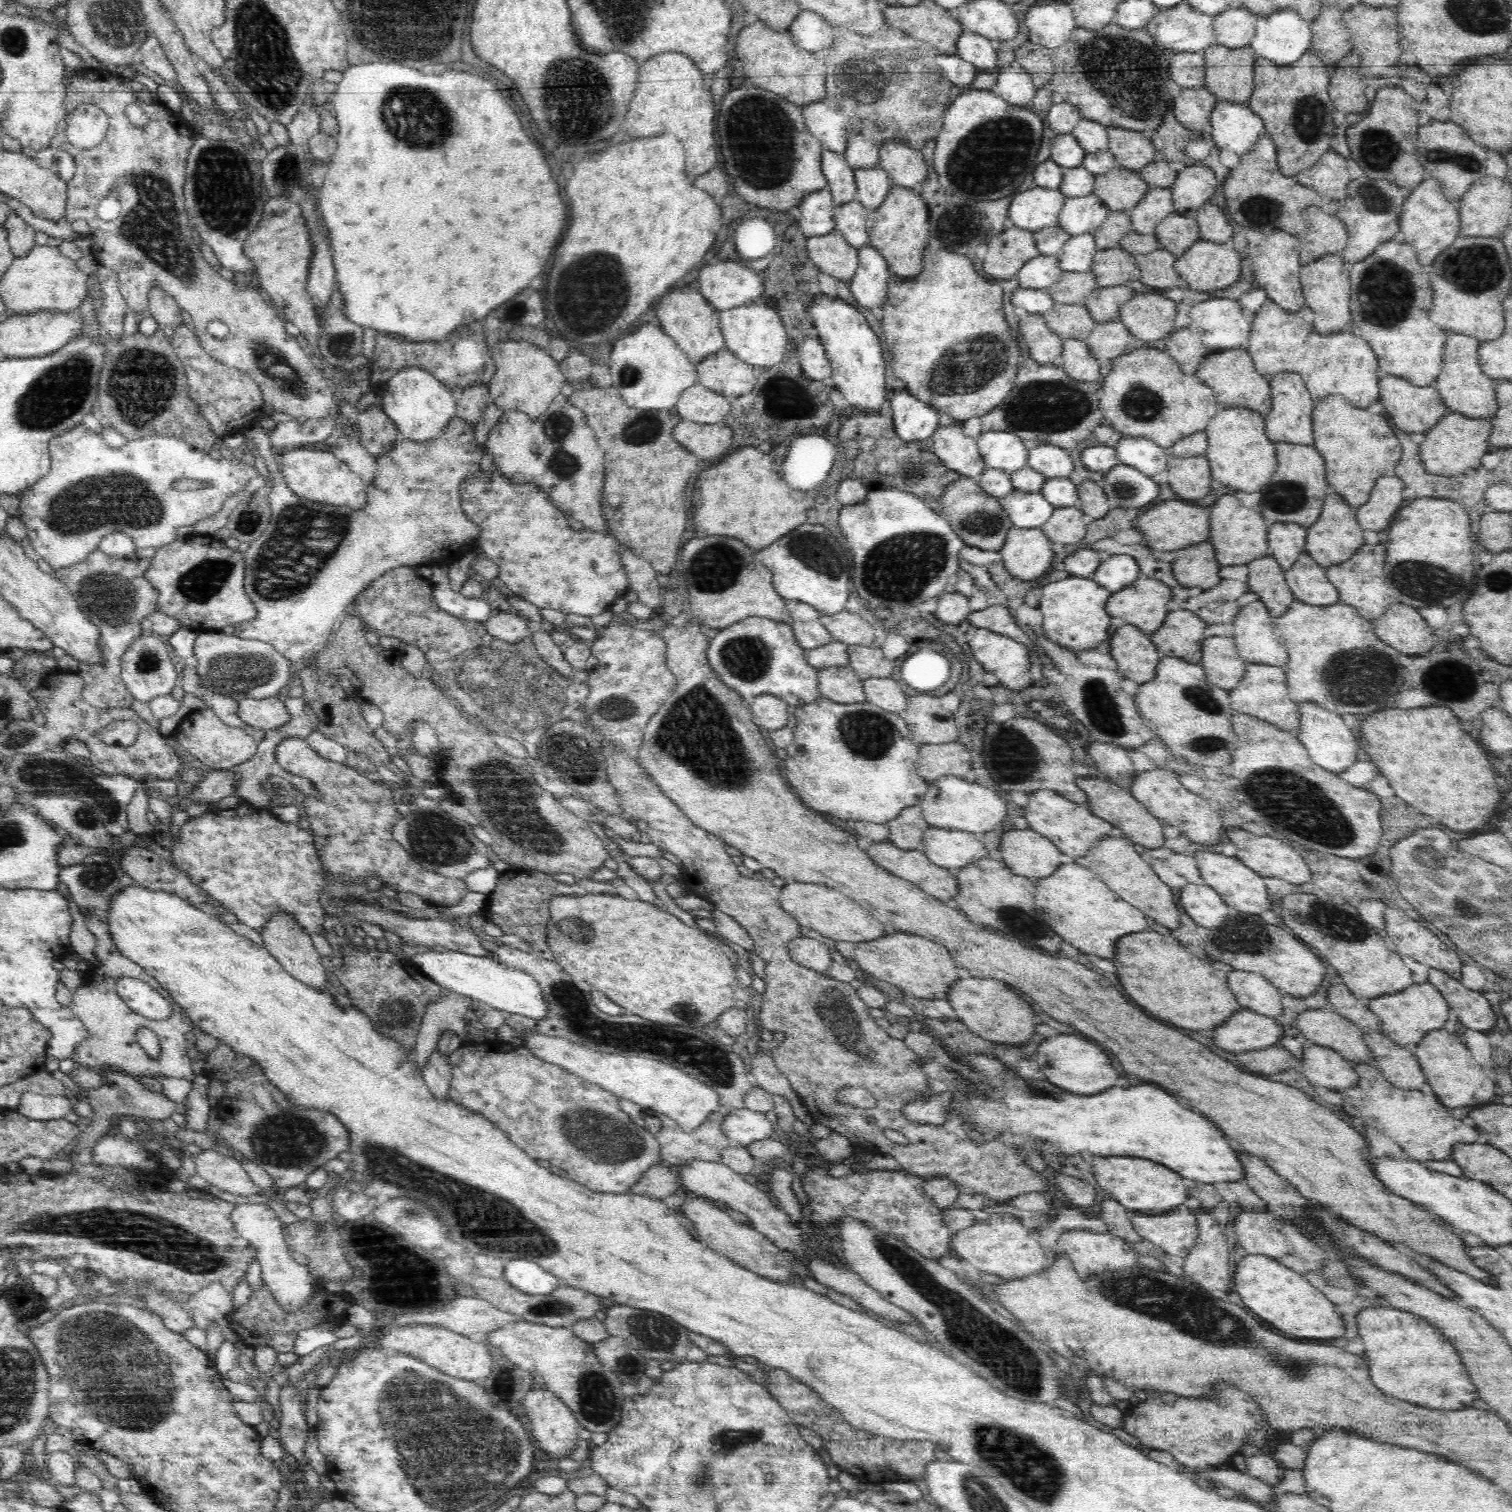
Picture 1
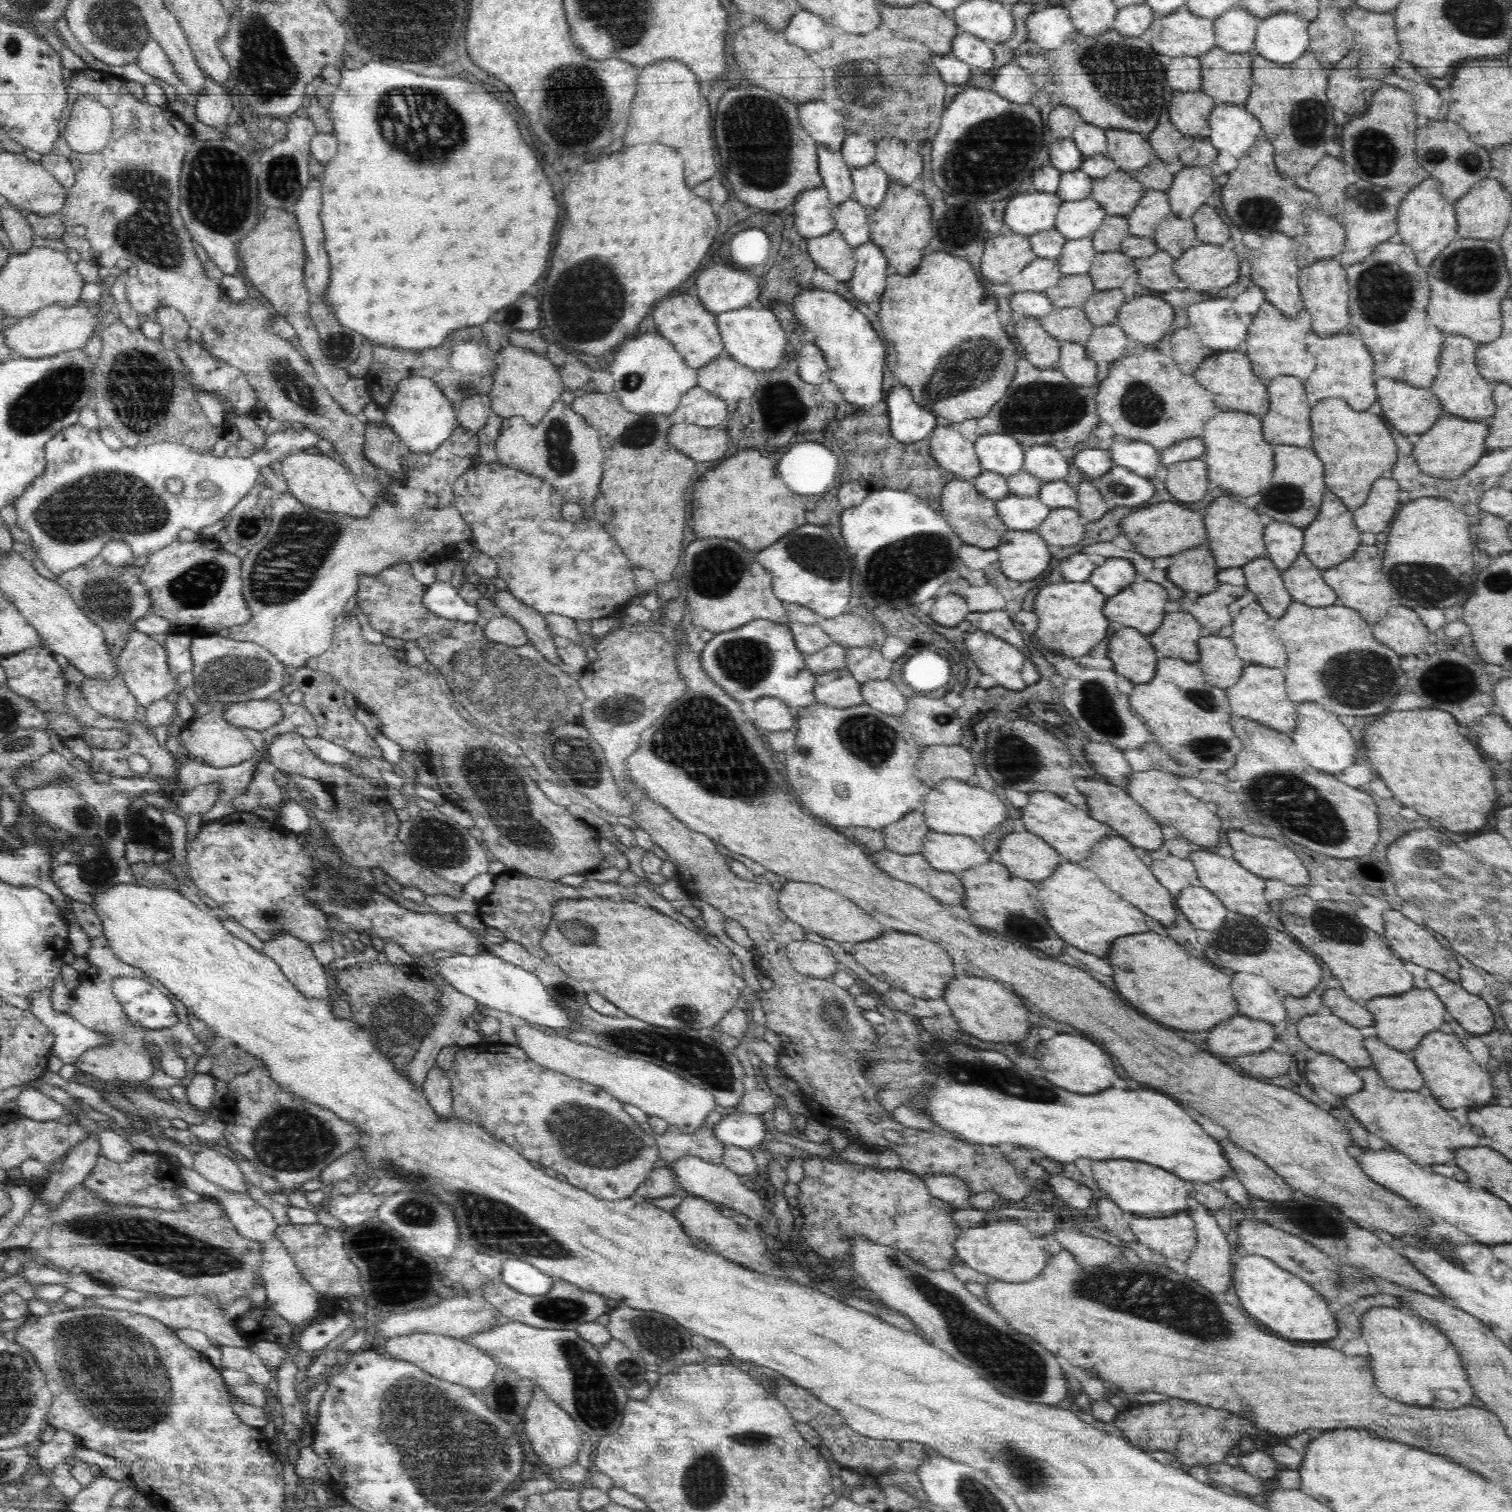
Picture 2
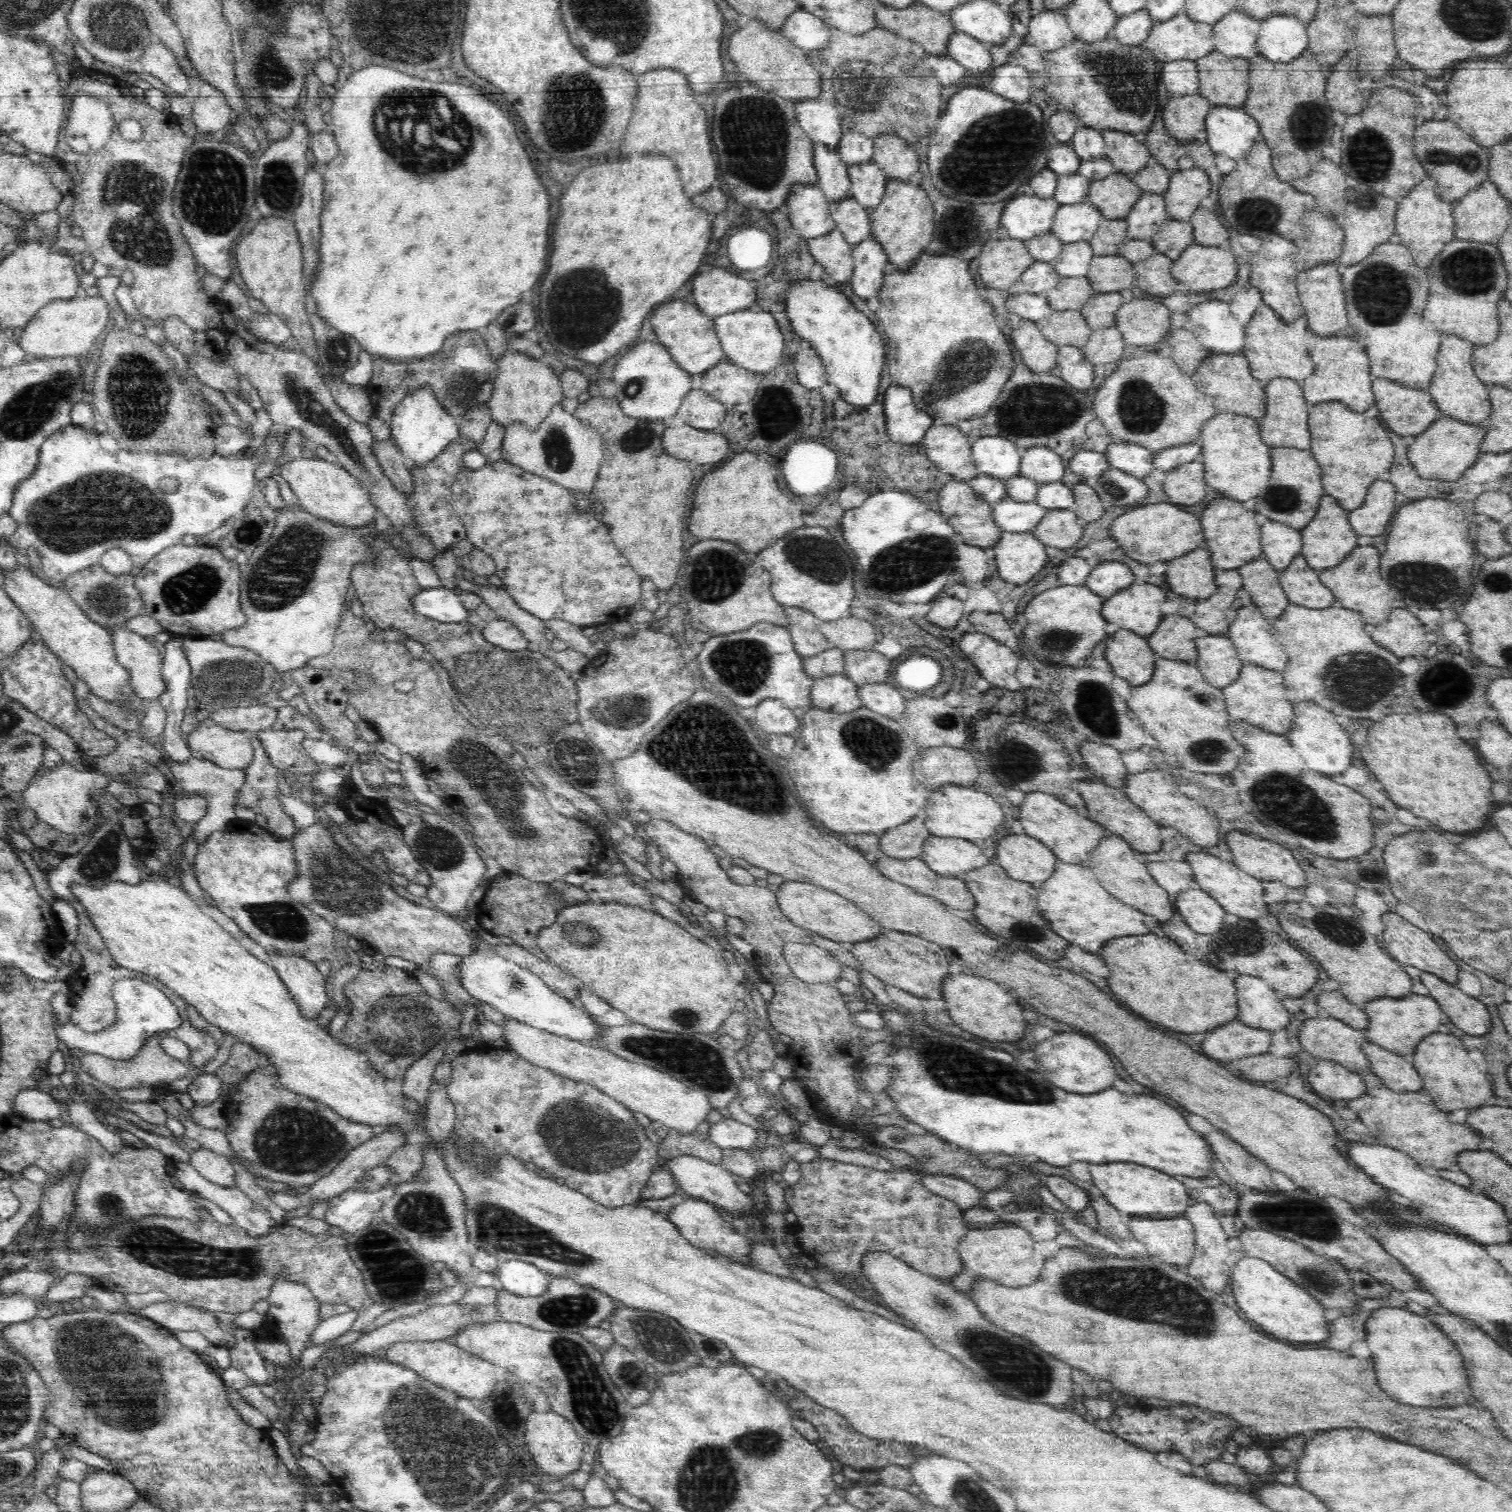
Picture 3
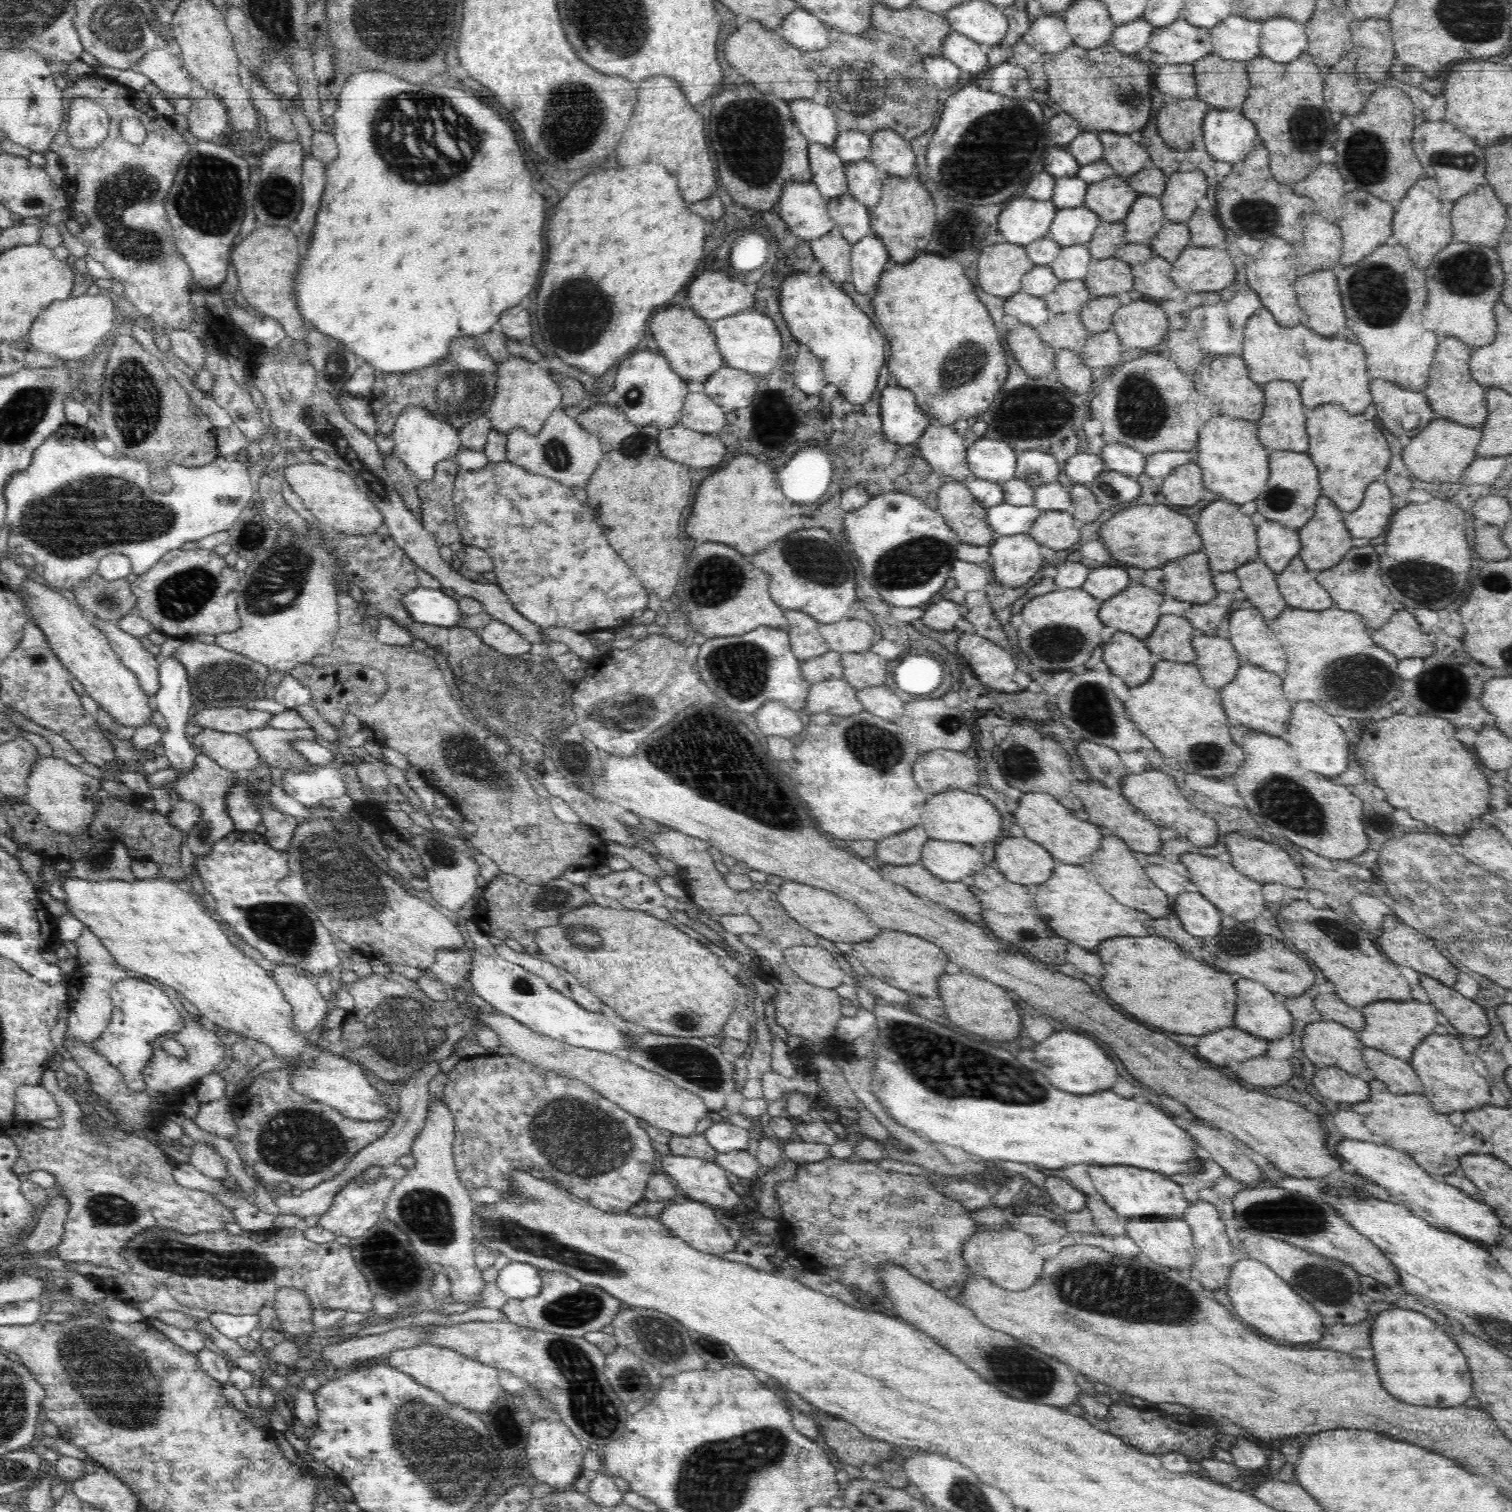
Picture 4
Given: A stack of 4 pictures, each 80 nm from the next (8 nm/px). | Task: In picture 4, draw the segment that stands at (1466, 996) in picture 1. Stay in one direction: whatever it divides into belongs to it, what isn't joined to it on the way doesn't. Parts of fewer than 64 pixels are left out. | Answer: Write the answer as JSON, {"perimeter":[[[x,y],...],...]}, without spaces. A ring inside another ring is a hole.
{"perimeter":[[[1420,973],[1419,980],[1419,984],[1429,996],[1430,1003],[1461,1035],[1473,1038],[1490,1032],[1488,1017],[1479,1004],[1427,974]]]}

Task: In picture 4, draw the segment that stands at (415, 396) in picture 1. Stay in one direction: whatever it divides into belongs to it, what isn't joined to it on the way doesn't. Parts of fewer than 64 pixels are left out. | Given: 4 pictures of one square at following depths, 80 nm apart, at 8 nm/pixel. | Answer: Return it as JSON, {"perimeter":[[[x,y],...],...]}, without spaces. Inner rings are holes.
{"perimeter":[[[419,404],[406,406],[406,410],[398,416],[398,420],[394,424],[392,435],[394,443],[396,443],[395,457],[410,469],[419,482],[432,480],[432,476],[436,472],[436,464],[446,458],[457,456],[463,449],[459,431],[447,422],[434,418],[427,412],[427,408],[419,406]]]}

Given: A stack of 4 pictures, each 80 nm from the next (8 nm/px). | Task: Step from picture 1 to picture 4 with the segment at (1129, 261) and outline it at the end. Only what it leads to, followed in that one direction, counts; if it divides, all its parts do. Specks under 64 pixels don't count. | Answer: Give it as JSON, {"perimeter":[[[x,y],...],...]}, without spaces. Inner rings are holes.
{"perimeter":[[[1093,258],[1083,278],[1093,298],[1117,296],[1133,289],[1131,265],[1118,258]]]}

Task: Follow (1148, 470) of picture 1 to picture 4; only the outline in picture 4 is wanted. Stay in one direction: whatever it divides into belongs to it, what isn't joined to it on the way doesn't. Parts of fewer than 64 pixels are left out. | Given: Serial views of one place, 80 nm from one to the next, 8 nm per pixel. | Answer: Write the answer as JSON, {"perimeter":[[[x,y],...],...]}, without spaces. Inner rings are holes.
{"perimeter":[[[1107,443],[1102,447],[1100,457],[1108,470],[1112,469],[1137,478],[1144,472],[1147,455],[1117,443]]]}

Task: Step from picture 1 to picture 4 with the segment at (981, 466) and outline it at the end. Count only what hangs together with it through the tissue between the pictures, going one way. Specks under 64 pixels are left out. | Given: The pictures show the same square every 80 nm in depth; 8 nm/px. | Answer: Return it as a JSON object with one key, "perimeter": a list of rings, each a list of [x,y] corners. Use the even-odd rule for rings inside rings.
{"perimeter":[[[928,425],[917,440],[917,452],[943,476],[962,481],[971,475],[966,458],[968,443],[951,425]]]}

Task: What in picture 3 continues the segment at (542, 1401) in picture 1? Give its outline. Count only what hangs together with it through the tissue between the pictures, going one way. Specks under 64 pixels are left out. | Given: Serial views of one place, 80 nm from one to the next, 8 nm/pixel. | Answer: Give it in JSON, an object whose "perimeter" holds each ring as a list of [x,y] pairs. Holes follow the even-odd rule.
{"perimeter":[[[532,1412],[526,1420],[526,1442],[528,1442],[528,1452],[532,1454],[532,1460],[542,1474],[548,1474],[552,1478],[562,1478],[564,1481],[564,1476],[580,1468],[582,1448],[585,1444],[576,1434],[572,1423],[557,1412],[542,1414]]]}

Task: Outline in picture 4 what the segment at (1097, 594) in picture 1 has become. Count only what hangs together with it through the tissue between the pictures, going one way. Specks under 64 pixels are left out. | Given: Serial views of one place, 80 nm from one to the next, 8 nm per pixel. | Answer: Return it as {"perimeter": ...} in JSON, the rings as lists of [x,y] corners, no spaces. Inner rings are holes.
{"perimeter":[[[1062,588],[1030,599],[1021,610],[1023,618],[1021,627],[1017,630],[1015,650],[1022,651],[1028,659],[1030,667],[1035,671],[1054,674],[1058,671],[1078,671],[1091,658],[1092,652],[1101,644],[1100,632],[1105,624],[1099,619],[1103,601],[1090,596],[1081,588]]]}

